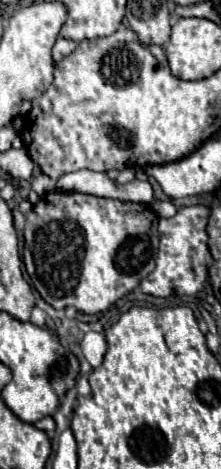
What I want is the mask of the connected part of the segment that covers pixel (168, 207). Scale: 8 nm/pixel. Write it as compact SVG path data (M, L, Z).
M155 200L151 208L160 218L170 218L176 214L176 206L171 200Z

